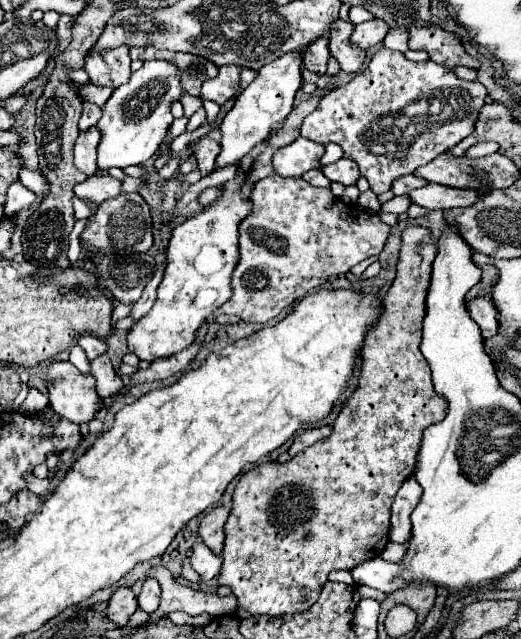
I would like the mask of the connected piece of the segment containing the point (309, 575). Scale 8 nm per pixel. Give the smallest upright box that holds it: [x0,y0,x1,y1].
[218,226,446,616]

